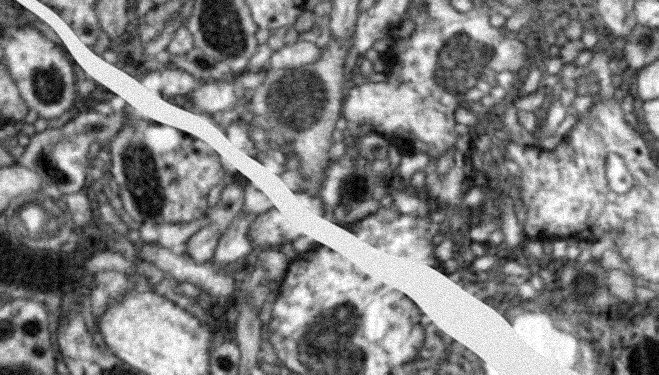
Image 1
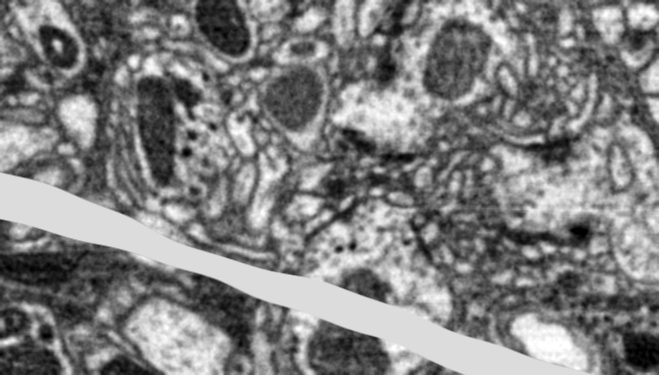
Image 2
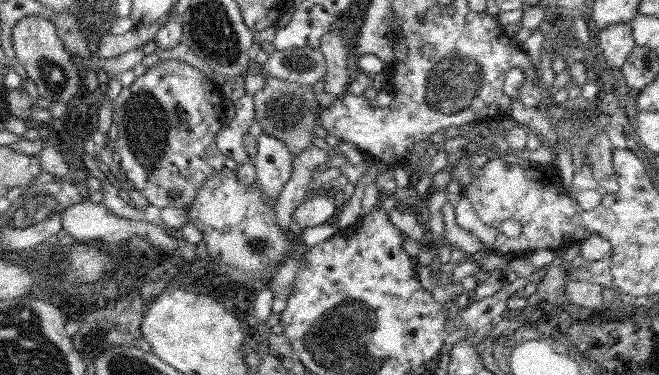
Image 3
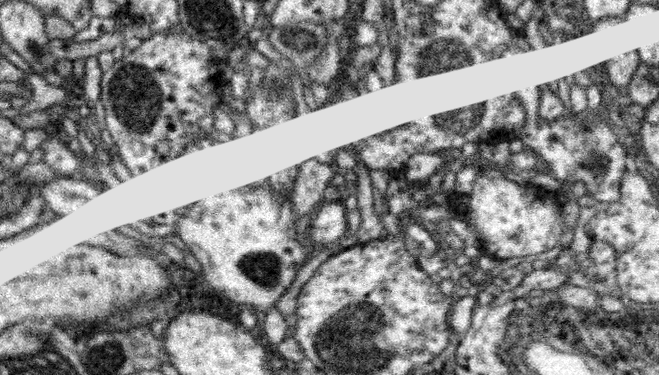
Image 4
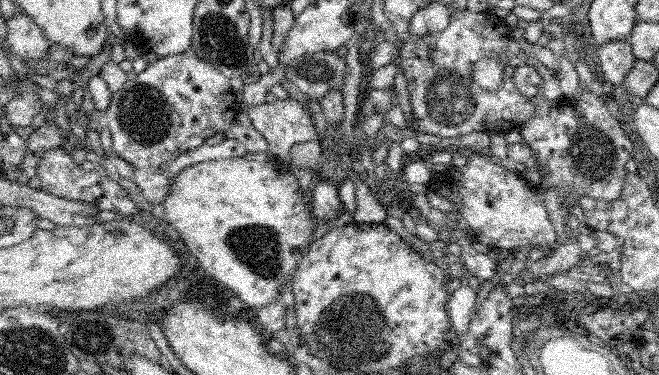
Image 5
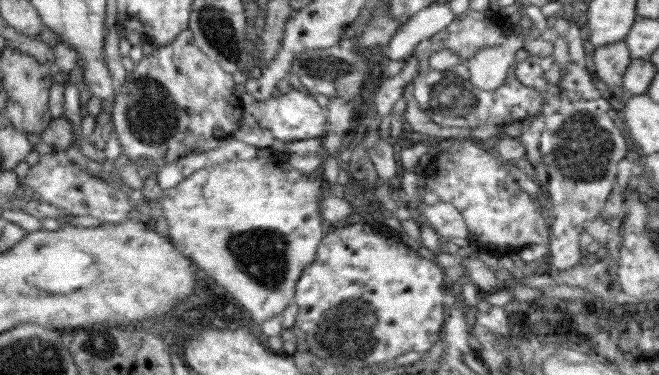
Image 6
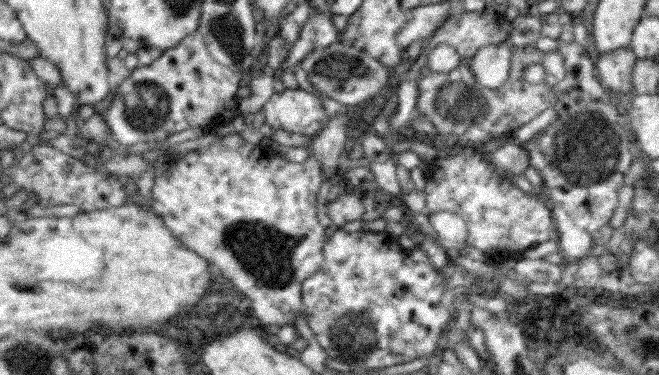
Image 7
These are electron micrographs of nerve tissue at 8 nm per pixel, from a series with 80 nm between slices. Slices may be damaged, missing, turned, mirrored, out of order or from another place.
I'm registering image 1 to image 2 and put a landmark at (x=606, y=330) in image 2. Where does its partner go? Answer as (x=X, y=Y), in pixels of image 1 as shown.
(x=609, y=338)

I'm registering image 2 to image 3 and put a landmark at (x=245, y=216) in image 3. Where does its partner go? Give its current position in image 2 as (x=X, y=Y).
(x=242, y=214)

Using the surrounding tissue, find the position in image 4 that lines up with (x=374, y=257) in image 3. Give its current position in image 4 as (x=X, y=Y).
(x=382, y=263)

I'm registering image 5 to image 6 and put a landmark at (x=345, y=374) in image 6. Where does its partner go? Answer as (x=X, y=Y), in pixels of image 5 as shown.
(x=350, y=374)

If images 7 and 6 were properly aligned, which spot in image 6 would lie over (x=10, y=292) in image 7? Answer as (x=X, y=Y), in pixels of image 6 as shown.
(x=10, y=296)

